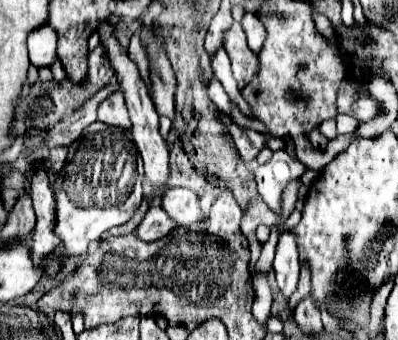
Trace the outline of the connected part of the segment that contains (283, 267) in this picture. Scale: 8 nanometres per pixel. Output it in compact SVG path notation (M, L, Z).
M288 231L282 233L282 237L278 241L276 257L274 257L274 273L276 273L276 283L280 289L280 295L284 299L290 299L290 295L296 291L296 285L298 285L300 265L298 265L296 237Z

